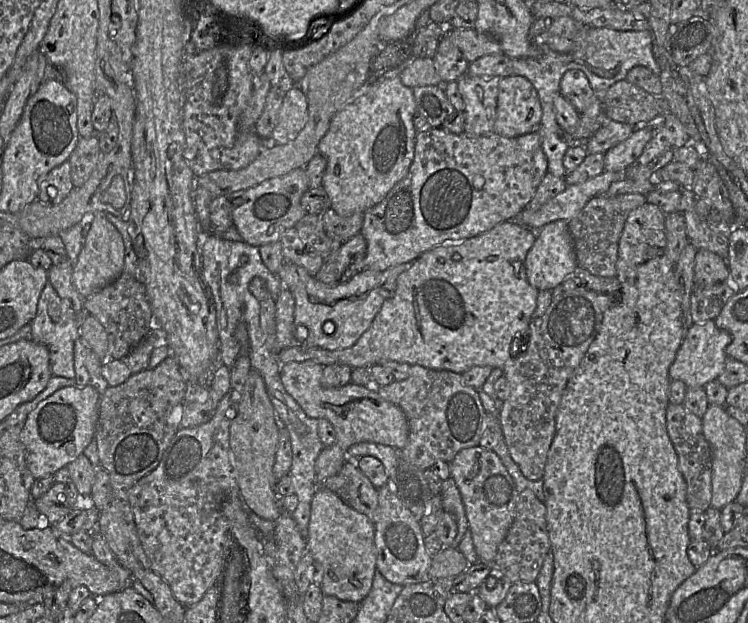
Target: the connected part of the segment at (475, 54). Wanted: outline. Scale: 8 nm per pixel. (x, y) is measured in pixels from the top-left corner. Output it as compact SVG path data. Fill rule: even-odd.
M452 29L450 40L471 63L486 55L503 54L499 42L488 34L481 34L474 29Z

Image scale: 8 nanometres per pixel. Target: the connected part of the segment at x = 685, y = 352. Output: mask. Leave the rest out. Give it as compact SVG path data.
M714 320L693 323L685 333L676 358L669 369L671 380L680 380L689 387L704 387L717 380L725 368L727 358L726 347L731 343L732 336L727 330L718 328Z

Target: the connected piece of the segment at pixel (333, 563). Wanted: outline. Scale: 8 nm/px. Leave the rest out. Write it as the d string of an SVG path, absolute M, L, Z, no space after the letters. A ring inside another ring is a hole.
M320 486L311 501L307 551L324 570L320 589L323 595L360 603L369 594L376 571L377 551L374 523L347 505L333 491Z

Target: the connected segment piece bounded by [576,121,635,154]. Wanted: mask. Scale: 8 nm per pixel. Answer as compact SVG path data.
M605 121L604 124L598 129L598 131L596 131L595 134L592 135L585 143L576 143L576 144L583 144L588 154L596 154L596 153L604 154L611 148L617 146L618 144L629 138L630 135L634 132L634 130L635 130L635 126L629 124L620 123L616 121Z

